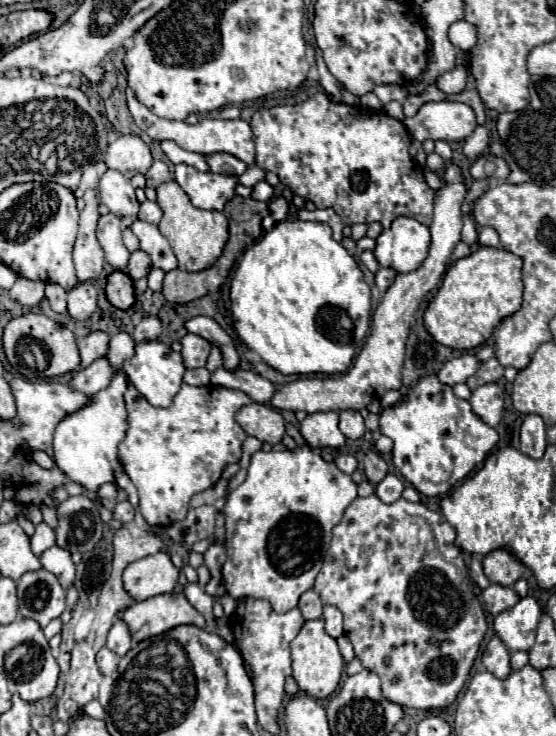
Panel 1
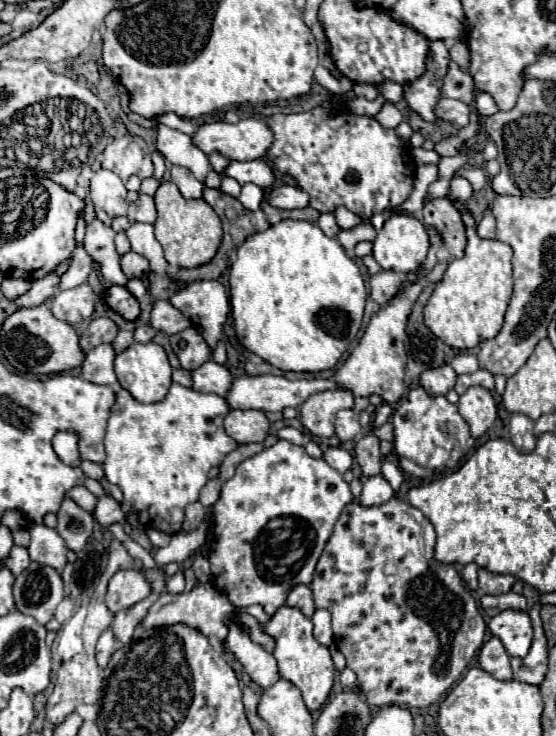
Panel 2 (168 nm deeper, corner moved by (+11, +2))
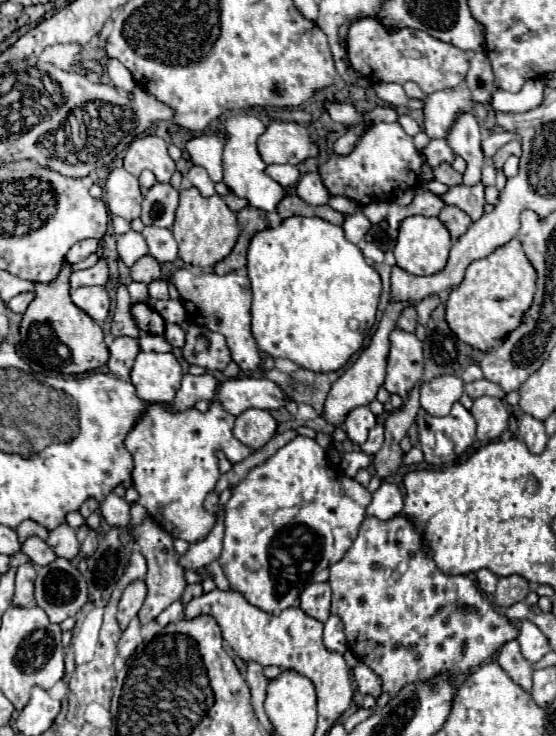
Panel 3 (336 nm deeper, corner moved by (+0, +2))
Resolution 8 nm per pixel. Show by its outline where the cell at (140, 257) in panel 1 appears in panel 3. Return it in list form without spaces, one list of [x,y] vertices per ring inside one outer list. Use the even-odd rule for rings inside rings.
[[[142,256],[130,268],[130,274],[132,274],[132,280],[148,284],[148,282],[160,278],[160,262],[156,258],[152,258],[152,256]]]

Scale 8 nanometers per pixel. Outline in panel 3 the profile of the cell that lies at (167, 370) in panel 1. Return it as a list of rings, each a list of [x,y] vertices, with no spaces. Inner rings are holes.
[[[140,352],[132,366],[132,384],[144,402],[168,404],[180,390],[182,366],[172,352]]]

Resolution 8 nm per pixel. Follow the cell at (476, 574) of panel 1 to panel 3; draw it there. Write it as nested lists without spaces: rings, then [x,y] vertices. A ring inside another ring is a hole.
[[[482,568],[478,572],[478,586],[486,592],[486,594],[494,594],[496,590],[496,582],[498,582],[498,576],[486,568]]]

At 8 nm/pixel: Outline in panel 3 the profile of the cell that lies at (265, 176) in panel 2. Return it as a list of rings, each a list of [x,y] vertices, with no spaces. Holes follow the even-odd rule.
[[[270,164],[270,166],[266,166],[266,174],[284,188],[294,186],[298,182],[298,178],[300,178],[298,168],[290,166],[290,164]]]

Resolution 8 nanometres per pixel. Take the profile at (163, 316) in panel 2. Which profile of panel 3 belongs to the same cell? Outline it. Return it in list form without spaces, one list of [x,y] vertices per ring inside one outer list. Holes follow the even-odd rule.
[[[148,300],[150,308],[154,308],[166,322],[172,322],[172,324],[178,324],[178,326],[186,326],[186,320],[188,320],[188,314],[182,306],[180,300]]]

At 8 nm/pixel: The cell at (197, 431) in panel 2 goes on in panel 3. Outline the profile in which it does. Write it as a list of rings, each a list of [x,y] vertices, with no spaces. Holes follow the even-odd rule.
[[[212,400],[206,412],[196,408],[168,412],[162,404],[148,404],[140,422],[128,432],[124,446],[134,458],[134,470],[130,476],[140,494],[138,504],[144,506],[150,518],[164,526],[174,538],[192,544],[202,540],[214,526],[216,516],[204,510],[204,498],[214,490],[220,478],[216,454],[224,452],[232,464],[250,454],[250,448],[232,434],[234,420],[236,418],[220,406],[220,400]]]

